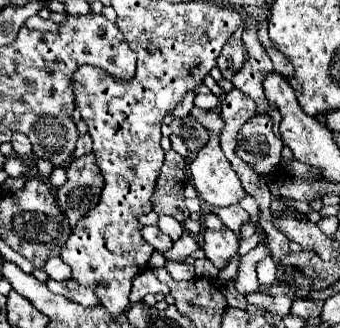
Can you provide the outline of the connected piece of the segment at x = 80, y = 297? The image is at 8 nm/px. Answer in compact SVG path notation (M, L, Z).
M48 279L46 285L48 285L48 289L50 289L52 293L62 295L62 297L74 301L74 303L84 305L84 307L94 307L94 305L98 305L96 295L94 295L88 287L82 287L82 285L78 285L76 281L72 281L72 279L62 281L62 283L60 283L60 281L54 281L54 279Z

